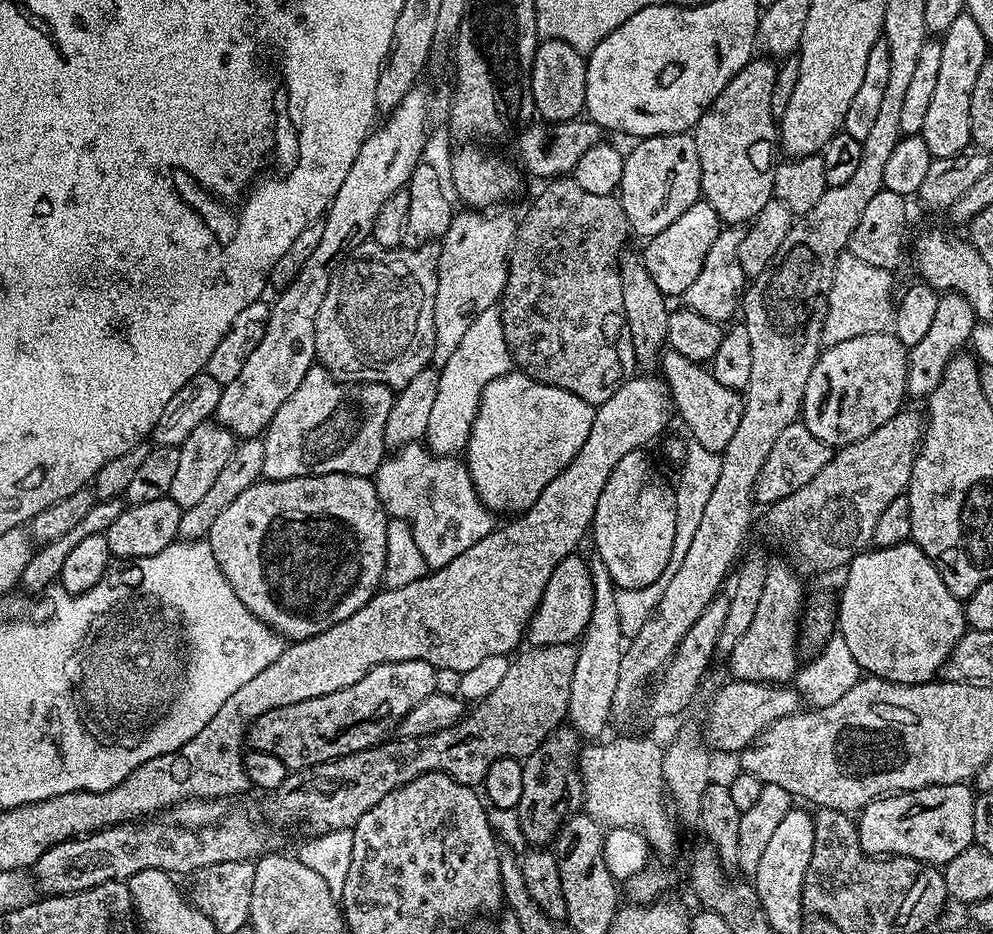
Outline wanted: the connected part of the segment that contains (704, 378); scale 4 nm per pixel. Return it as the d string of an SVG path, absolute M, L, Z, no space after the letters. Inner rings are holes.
M671 350L659 357L658 368L664 371L662 380L670 393L675 411L676 408L680 411L685 426L692 431L691 439L706 446L706 450L717 454L723 452L734 430L738 430L744 410L743 395L737 389L722 386L722 382L715 380L707 367L696 364L690 358L682 358L682 354Z

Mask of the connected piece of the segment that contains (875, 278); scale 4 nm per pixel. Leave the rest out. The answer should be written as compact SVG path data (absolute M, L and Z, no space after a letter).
M841 256L836 267L834 286L830 290L824 328L820 331L821 345L846 342L846 338L858 338L867 332L885 331L891 325L894 311L892 276L889 269L870 266L857 256Z

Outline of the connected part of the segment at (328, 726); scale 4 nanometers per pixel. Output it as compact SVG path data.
M421 660L386 662L374 666L374 670L370 670L364 678L358 678L354 686L346 686L346 690L334 690L334 694L322 694L321 697L309 698L262 714L248 727L247 747L257 752L274 754L274 758L282 758L282 762L289 770L328 763L344 755L372 748L385 739L383 728L387 720L400 721L407 712L414 710L414 706L418 706L418 702L422 702L422 698L436 691L437 671L437 668L430 666L430 662Z

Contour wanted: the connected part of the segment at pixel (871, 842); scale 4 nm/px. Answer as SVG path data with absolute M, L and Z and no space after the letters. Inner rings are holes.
M967 783L963 784L935 784L934 786L926 786L918 790L910 790L909 792L893 792L890 796L881 796L878 800L871 800L866 807L861 808L858 813L858 827L860 830L860 845L862 850L870 856L905 856L906 858L914 858L920 860L924 864L935 864L943 866L950 862L950 858L954 858L958 854L962 854L962 850L973 847L974 844L974 802L976 796L974 792L968 789Z

